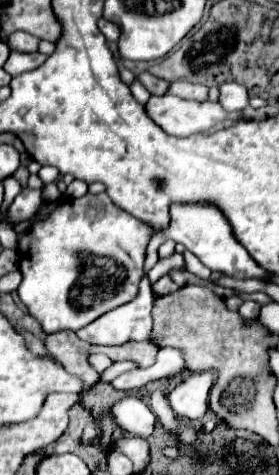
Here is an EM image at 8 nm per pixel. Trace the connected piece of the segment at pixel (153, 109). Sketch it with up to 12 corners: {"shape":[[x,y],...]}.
{"shape":[[168,93],[144,109],[164,133],[188,137],[240,113]]}

